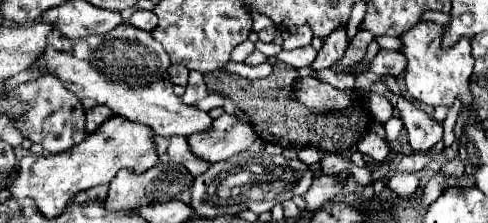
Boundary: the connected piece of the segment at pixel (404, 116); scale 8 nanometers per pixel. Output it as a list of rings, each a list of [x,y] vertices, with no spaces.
[[[397,95],[389,101],[401,111],[401,121],[409,133],[409,145],[413,147],[413,151],[427,151],[443,139],[443,125],[435,121],[435,137],[433,137],[433,133],[429,133],[429,115],[419,107],[415,107],[411,101]]]

